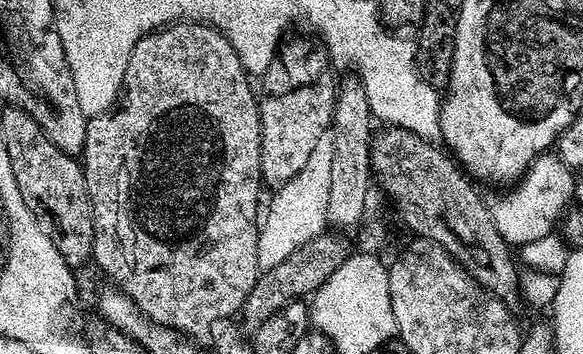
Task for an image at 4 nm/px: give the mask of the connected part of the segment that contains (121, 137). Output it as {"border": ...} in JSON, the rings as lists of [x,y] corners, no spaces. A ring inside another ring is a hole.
{"border":[[[177,22],[170,24],[167,28],[161,28],[148,36],[143,36],[138,42],[138,46],[134,46],[134,50],[130,54],[130,62],[126,66],[124,87],[120,89],[120,95],[117,96],[116,103],[111,108],[107,108],[102,114],[91,117],[88,122],[88,129],[86,130],[86,142],[84,143],[82,153],[82,167],[84,169],[84,177],[86,178],[86,190],[90,194],[90,202],[92,203],[92,221],[96,231],[94,234],[94,246],[92,247],[92,260],[94,264],[97,264],[116,283],[113,285],[119,291],[125,292],[135,302],[138,310],[142,310],[144,316],[150,317],[156,324],[173,328],[175,332],[179,332],[189,338],[204,336],[219,320],[228,320],[235,312],[237,315],[243,309],[246,298],[254,286],[258,273],[261,271],[260,263],[258,262],[258,238],[260,237],[258,217],[262,212],[262,204],[260,208],[260,188],[262,189],[262,181],[260,179],[260,106],[257,97],[255,95],[252,97],[252,84],[248,80],[251,80],[249,73],[245,72],[242,62],[234,50],[234,46],[230,46],[228,39],[218,29],[213,28],[210,24],[201,24],[199,22]]]}

